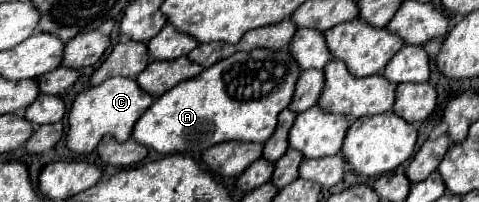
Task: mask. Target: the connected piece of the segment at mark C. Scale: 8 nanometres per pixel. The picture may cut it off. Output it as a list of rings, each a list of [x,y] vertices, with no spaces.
[[[109,78],[99,86],[91,86],[83,90],[69,112],[69,132],[67,132],[67,146],[73,152],[89,154],[97,148],[105,134],[113,134],[119,142],[129,140],[135,122],[141,114],[153,104],[155,96],[141,90],[133,78]]]

